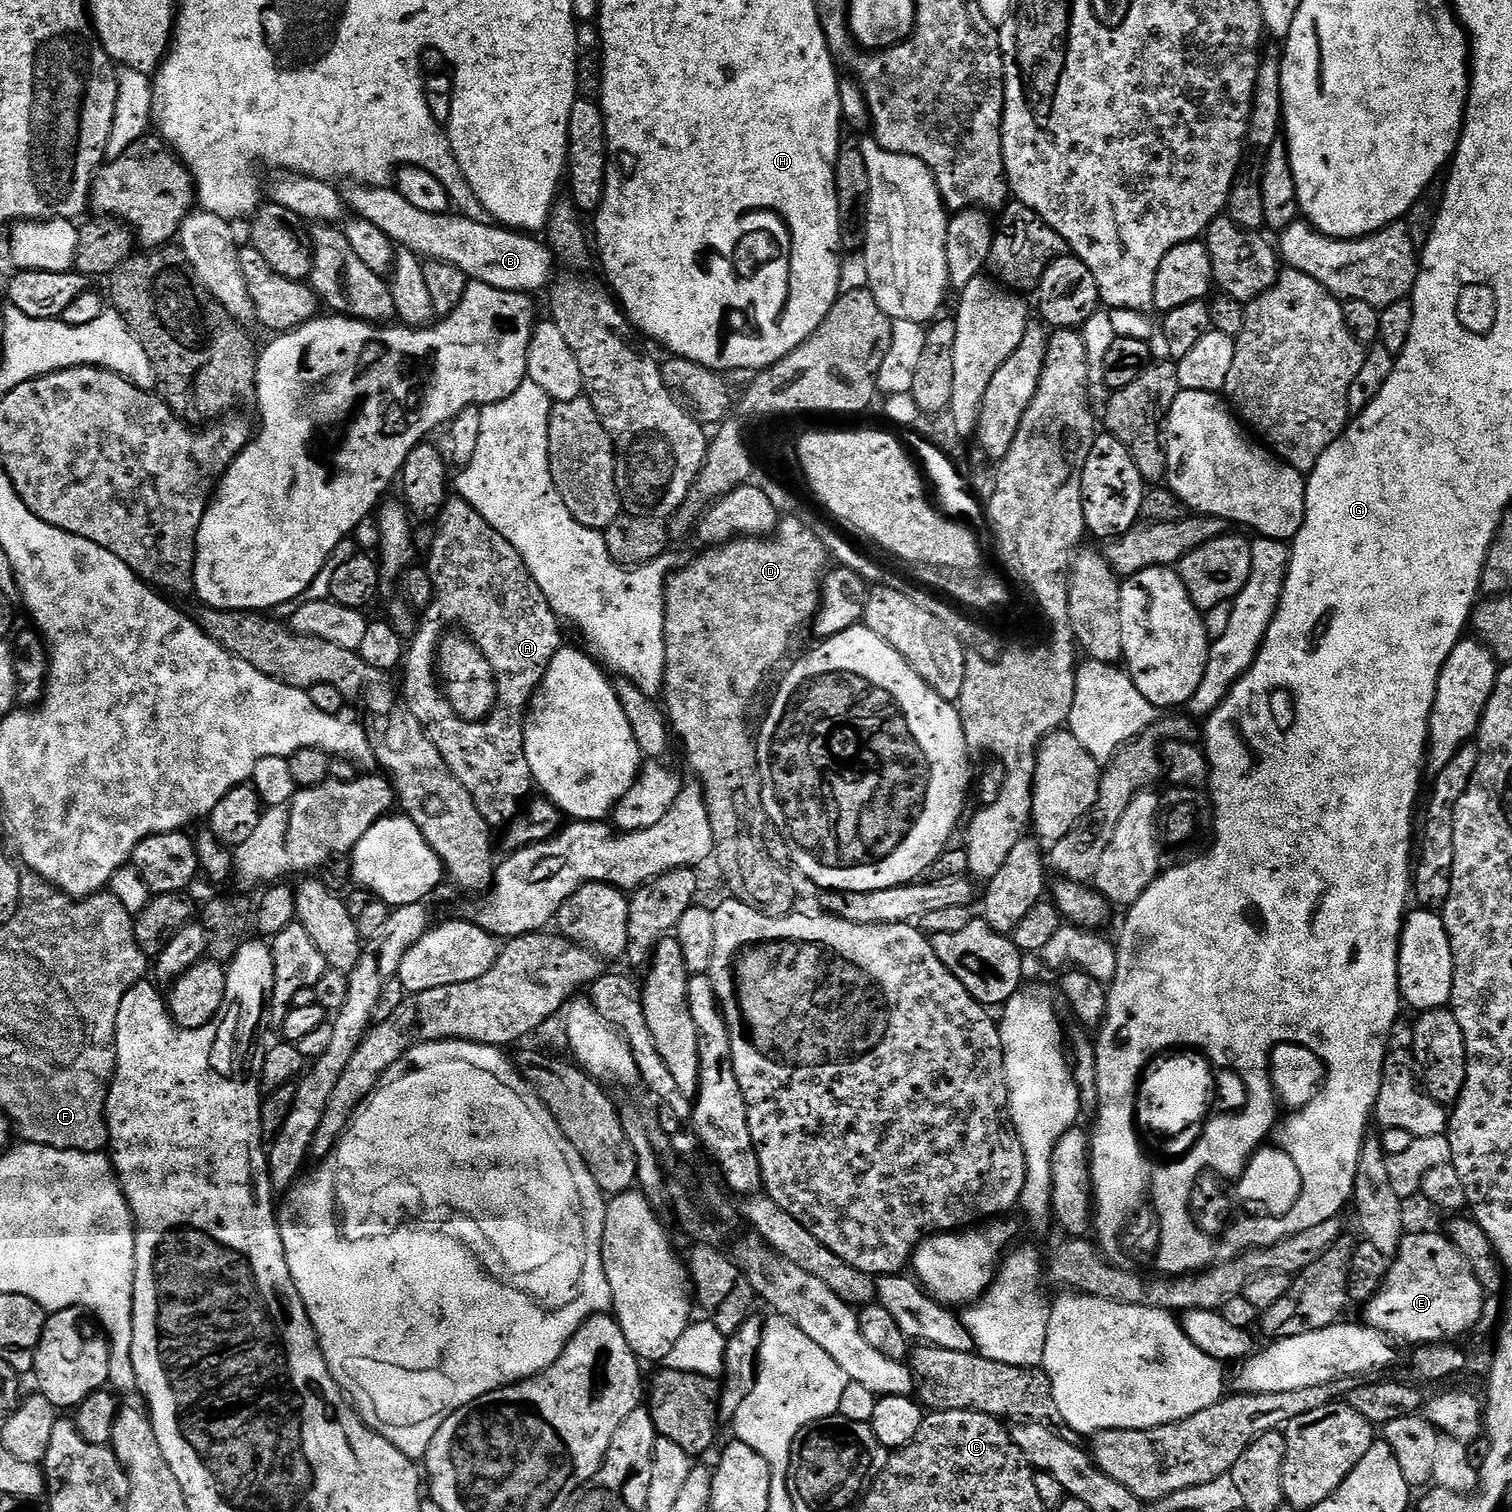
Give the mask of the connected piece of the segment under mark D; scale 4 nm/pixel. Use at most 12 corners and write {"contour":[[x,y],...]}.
{"contour":[[799,515],[705,547],[664,586],[662,707],[731,895],[768,857],[748,711],[820,607]]}

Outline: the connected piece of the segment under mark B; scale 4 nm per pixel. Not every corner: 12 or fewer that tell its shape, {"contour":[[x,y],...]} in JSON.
{"contour":[[392,186],[342,192],[359,219],[469,281],[536,294],[553,279],[535,235],[430,214]]}

